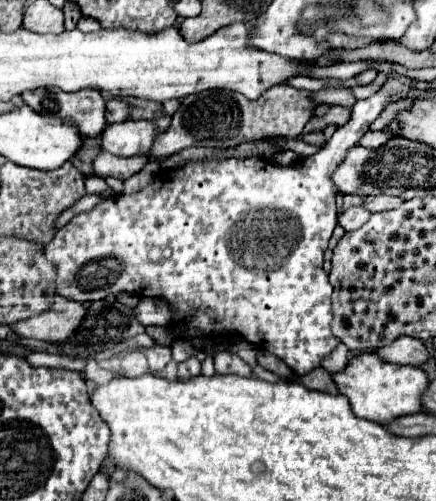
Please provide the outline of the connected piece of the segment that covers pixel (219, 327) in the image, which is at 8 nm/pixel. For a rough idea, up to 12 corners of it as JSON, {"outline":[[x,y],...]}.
{"outline":[[186,162],[46,244],[60,296],[170,304],[308,374],[340,344],[332,174],[292,166]]}

